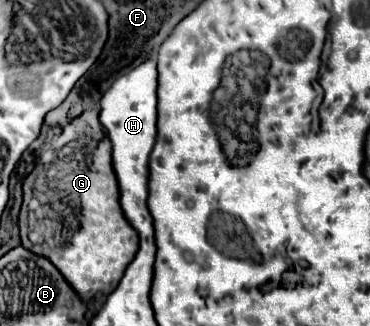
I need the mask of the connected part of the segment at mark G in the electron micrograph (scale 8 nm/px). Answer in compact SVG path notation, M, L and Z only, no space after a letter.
M87 110L81 116L73 118L63 128L63 132L53 138L51 146L39 156L35 170L23 182L19 228L21 244L31 252L49 258L67 278L73 290L77 290L87 302L97 294L111 294L117 288L127 264L133 260L139 248L139 236L137 230L127 222L119 204L119 184L111 160L111 142L99 122L99 110Z

